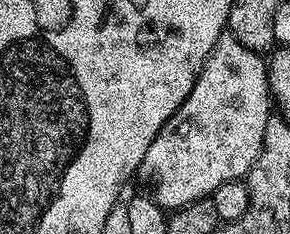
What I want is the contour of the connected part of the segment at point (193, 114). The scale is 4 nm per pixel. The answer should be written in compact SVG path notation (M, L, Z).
M231 33L220 35L194 89L190 89L190 97L164 122L144 158L156 174L156 202L165 209L175 209L211 197L226 181L244 179L262 149L268 103L265 56L246 49Z

